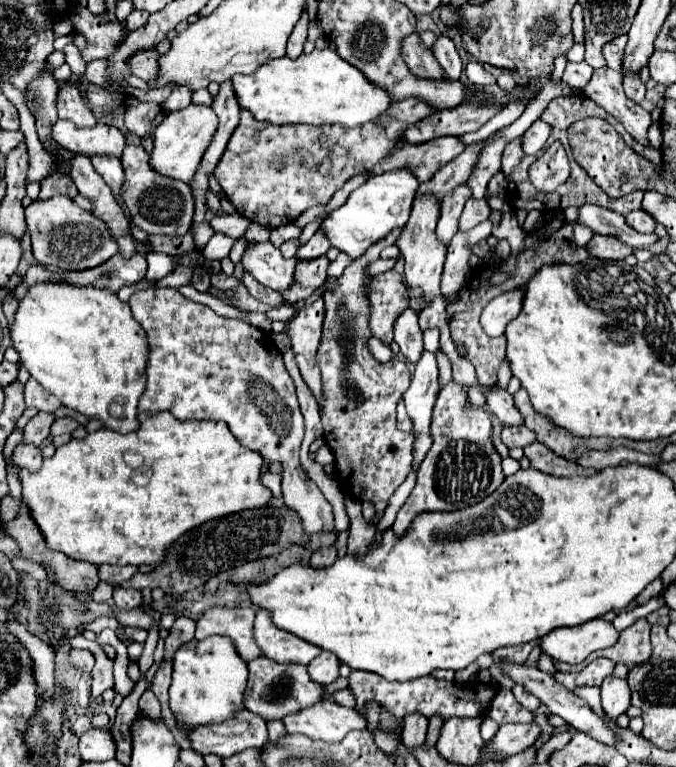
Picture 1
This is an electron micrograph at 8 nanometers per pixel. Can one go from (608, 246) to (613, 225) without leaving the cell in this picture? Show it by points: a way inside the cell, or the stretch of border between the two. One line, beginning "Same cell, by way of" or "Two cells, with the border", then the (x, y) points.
Two cells, with the border (594, 232), (600, 233), (601, 235), (617, 237), (617, 239), (624, 241), (627, 245), (629, 245), (629, 247), (632, 247), (634, 250)

